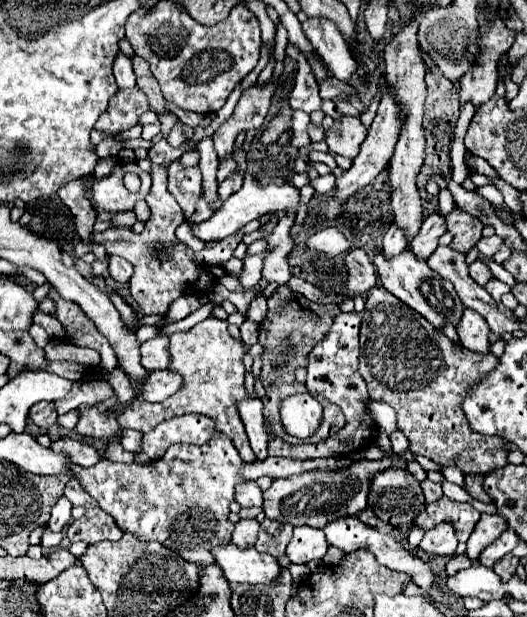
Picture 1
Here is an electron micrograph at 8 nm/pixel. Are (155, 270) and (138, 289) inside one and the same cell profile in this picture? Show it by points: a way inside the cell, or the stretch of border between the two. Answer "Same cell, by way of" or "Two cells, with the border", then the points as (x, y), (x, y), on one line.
Same cell, by way of (144, 280)

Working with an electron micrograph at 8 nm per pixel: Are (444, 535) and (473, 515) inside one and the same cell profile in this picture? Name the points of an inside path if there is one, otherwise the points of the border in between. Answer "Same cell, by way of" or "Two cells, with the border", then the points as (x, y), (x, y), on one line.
Two cells, with the border (424, 531), (433, 529), (434, 527), (439, 526), (440, 523), (448, 522), (452, 524), (452, 527), (454, 528), (456, 537), (458, 538), (459, 542)

